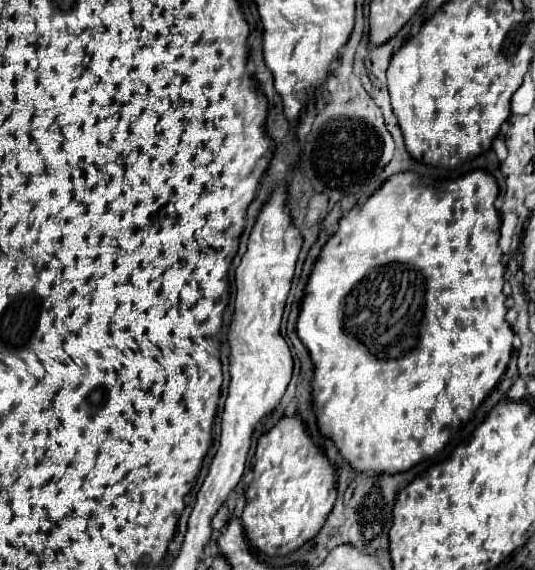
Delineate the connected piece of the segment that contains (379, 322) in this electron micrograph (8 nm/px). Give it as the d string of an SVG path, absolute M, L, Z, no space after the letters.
M411 170L399 172L393 174L373 196L369 196L365 204L357 204L351 212L347 212L339 222L339 230L329 238L329 242L321 250L309 276L305 298L301 302L301 312L297 318L297 336L309 350L311 360L315 364L313 406L319 430L337 444L339 452L351 464L351 468L361 472L397 474L409 470L427 456L439 454L449 442L451 432L459 426L459 422L469 420L479 408L479 404L497 386L511 356L513 330L505 320L505 266L501 262L503 252L499 250L501 216L495 208L495 198L499 194L497 182L487 170L473 170L441 184L443 188L439 190L439 184L425 184L423 178Z

